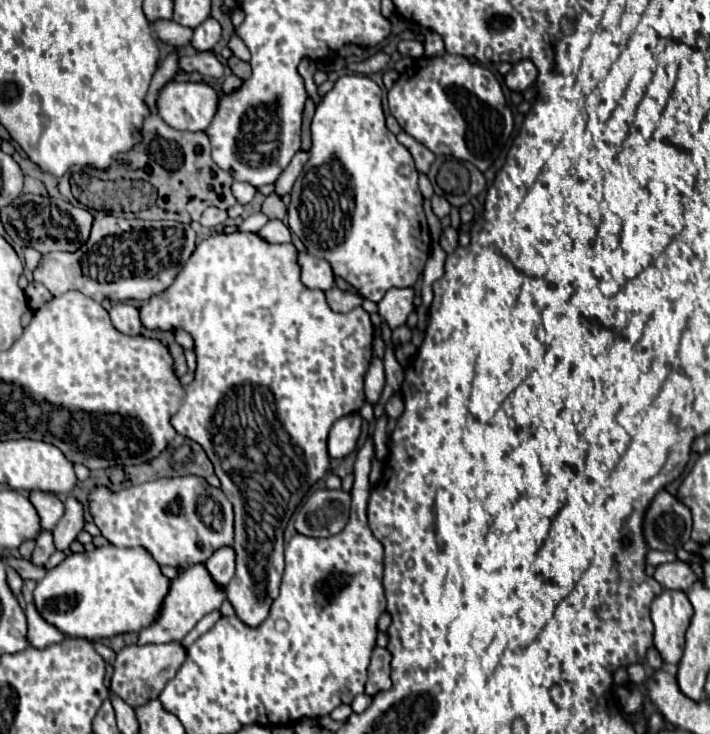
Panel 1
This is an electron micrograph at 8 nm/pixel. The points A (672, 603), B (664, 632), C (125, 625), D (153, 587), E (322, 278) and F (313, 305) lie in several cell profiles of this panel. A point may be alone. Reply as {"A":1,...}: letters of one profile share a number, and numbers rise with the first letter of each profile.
{"A":1,"B":1,"C":2,"D":2,"E":3,"F":4}

